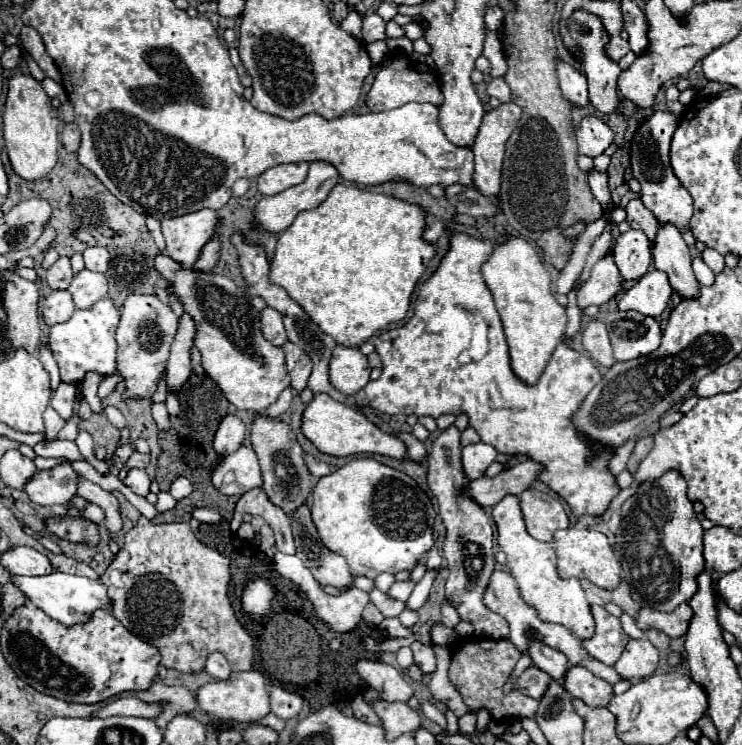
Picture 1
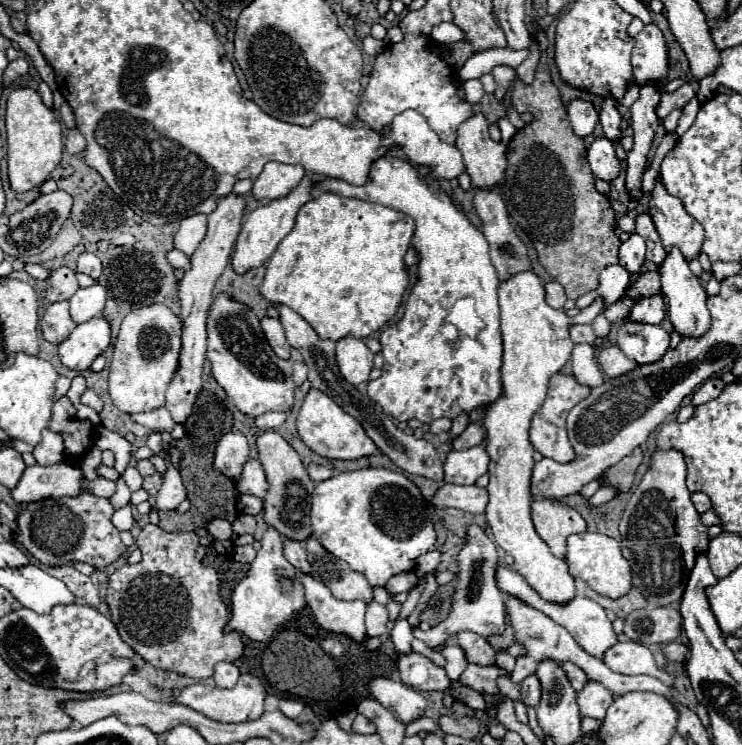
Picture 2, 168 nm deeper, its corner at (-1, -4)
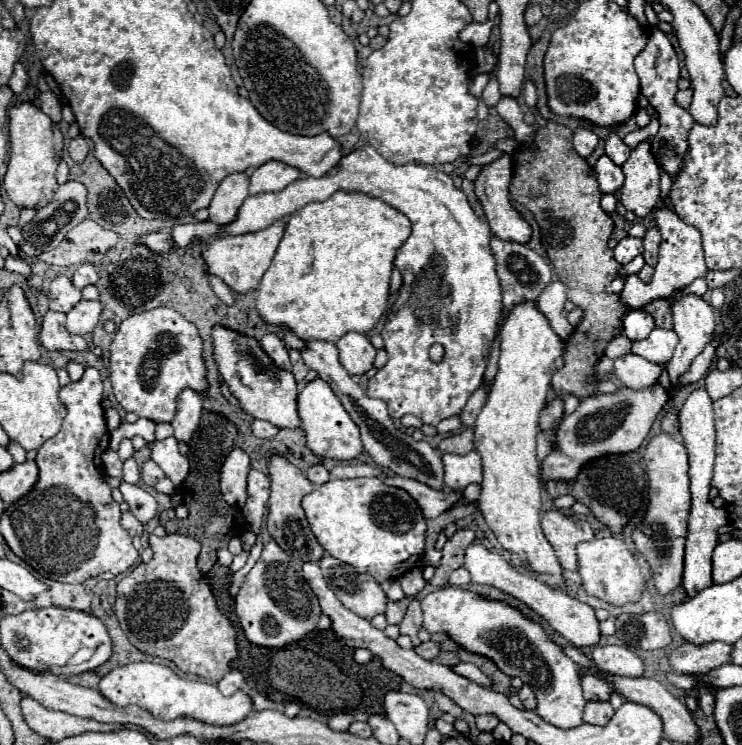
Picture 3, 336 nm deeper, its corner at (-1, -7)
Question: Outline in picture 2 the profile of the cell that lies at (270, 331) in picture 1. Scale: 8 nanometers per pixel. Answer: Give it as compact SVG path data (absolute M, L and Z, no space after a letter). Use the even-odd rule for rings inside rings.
M264 317L262 319L262 329L264 329L264 335L266 335L270 347L274 349L274 353L282 359L288 359L290 357L290 345L284 337L282 323L276 317Z

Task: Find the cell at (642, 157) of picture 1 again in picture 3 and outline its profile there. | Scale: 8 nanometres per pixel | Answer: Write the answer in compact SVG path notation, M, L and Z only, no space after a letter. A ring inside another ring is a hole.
M658 208L658 210L654 210L654 216L656 216L658 230L662 234L658 264L656 264L656 270L654 270L650 284L644 284L636 274L628 276L624 290L622 290L622 302L632 310L642 308L656 298L672 298L676 288L684 288L684 286L692 284L696 278L704 278L708 272L706 262L704 262L704 254L702 254L700 232L696 228L684 224L670 208Z

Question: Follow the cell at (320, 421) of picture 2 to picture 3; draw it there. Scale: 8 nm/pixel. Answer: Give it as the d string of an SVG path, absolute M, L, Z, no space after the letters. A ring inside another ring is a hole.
M316 378L304 386L304 390L298 394L298 416L302 420L302 430L308 440L308 448L324 458L334 460L352 460L362 452L360 442L360 430L344 410L338 396L332 392L328 382Z

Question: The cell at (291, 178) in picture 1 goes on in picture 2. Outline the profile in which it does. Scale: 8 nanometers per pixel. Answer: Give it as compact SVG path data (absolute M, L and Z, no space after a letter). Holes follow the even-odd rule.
M268 163L260 177L254 181L252 193L258 201L272 201L286 197L306 175L302 165L284 165L284 163Z

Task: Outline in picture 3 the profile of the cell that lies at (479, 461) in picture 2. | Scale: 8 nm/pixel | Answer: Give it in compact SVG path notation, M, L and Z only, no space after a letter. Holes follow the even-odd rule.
M476 450L458 456L458 454L444 454L444 484L452 490L464 490L468 484L482 482L482 464L480 454Z

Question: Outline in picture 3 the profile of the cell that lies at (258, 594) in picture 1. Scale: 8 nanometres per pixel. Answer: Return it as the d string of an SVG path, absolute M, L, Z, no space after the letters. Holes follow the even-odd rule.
M270 542L264 546L260 560L248 572L246 582L236 596L236 614L250 642L268 648L282 648L314 632L322 610L316 594L304 580L302 564L294 562L276 542Z

